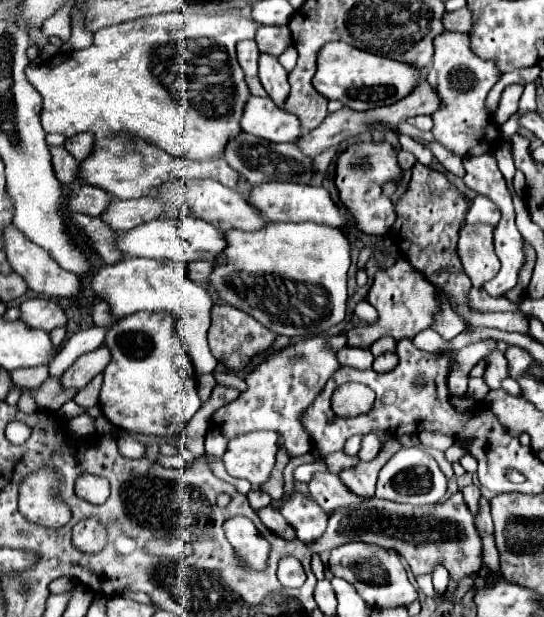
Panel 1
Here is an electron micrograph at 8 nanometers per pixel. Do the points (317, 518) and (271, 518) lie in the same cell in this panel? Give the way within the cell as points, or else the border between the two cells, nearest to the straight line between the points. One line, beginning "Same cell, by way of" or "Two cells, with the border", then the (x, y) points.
Two cells, with the border (277, 505), (277, 507), (280, 509), (281, 515), (283, 515), (283, 517), (286, 519), (286, 522), (289, 523), (291, 527), (293, 527), (296, 538)

